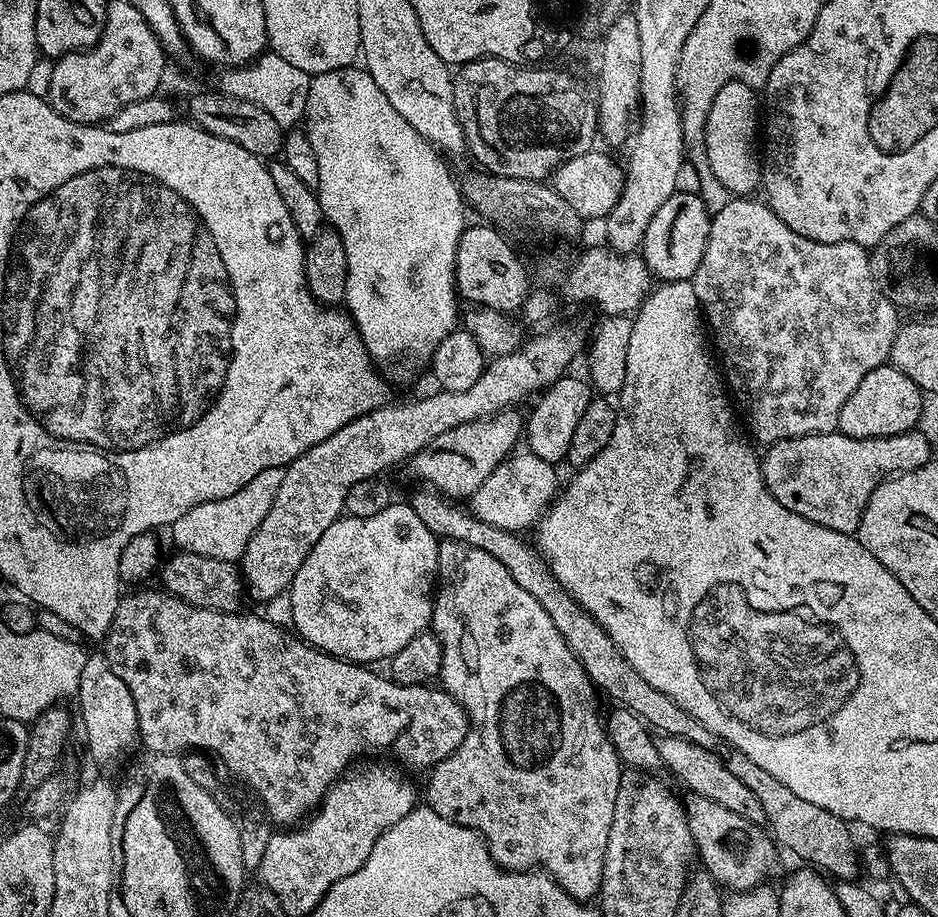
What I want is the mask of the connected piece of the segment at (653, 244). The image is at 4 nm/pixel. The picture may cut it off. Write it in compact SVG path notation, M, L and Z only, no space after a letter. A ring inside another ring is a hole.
M676 191L670 198L666 198L658 214L650 218L650 226L646 226L642 245L644 261L653 277L660 282L691 281L698 270L698 262L702 262L702 254L706 254L711 225L712 216L699 194L682 194Z

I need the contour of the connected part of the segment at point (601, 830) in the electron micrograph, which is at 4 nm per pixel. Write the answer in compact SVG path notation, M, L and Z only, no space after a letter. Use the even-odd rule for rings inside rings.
M440 540L430 628L441 644L439 683L445 692L450 693L463 706L465 714L468 715L468 733L466 738L462 738L458 750L438 761L436 767L431 769L427 807L432 808L434 814L442 814L446 822L454 822L458 826L474 830L484 840L490 858L494 858L496 865L504 871L530 872L541 868L575 900L591 901L599 893L602 882L606 841L610 838L610 822L614 822L614 801L618 799L622 771L622 761L608 737L605 721L596 713L598 692L593 680L566 644L566 638L562 636L558 626L554 626L554 618L550 618L550 614L542 610L542 602L538 602L534 594L522 590L522 586L518 586L518 582L510 578L510 570L506 570L506 566L498 562L498 558L490 558L486 550L466 546L457 540Z

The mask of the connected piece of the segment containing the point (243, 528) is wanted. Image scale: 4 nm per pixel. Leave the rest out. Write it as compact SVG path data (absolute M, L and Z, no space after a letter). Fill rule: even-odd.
M271 467L269 470L262 470L261 474L252 478L246 486L242 486L234 494L224 499L208 500L193 510L188 510L170 526L175 547L183 552L202 554L203 557L230 562L239 561L250 538L260 528L267 511L274 504L283 477L283 468Z

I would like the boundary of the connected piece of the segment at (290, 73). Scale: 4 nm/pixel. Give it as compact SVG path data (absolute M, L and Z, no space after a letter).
M268 50L256 57L251 64L228 66L223 69L224 84L222 90L228 96L242 98L246 102L254 102L262 106L278 122L278 126L291 130L304 120L306 102L310 94L312 77L306 70L298 70L298 66L290 66L286 58L278 58L278 54Z

